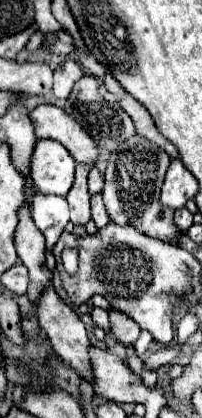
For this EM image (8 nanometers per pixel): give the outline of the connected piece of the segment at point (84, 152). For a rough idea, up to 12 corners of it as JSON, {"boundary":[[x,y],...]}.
{"boundary":[[38,105],[30,119],[38,139],[60,141],[84,165],[100,149],[56,105]]}

